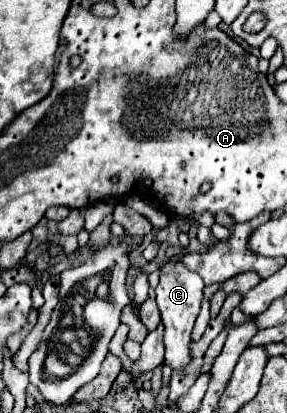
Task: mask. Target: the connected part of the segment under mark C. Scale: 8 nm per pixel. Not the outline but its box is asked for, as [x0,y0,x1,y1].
[156,261,204,371]

